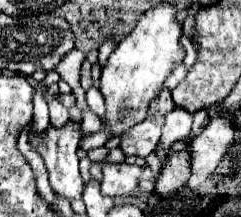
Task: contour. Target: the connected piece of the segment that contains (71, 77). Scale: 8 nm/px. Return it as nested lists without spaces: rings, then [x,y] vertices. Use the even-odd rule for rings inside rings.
[[[72,50],[72,52],[68,52],[68,56],[64,56],[64,60],[56,68],[56,72],[62,76],[62,80],[68,82],[70,88],[74,90],[78,106],[84,104],[84,90],[80,86],[80,66],[84,64],[84,60],[86,60],[84,52]]]

